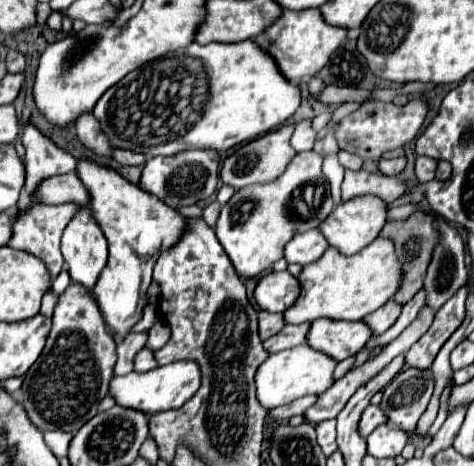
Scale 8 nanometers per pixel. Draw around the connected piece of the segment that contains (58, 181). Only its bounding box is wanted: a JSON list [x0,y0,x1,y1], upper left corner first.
[32,173,88,205]

